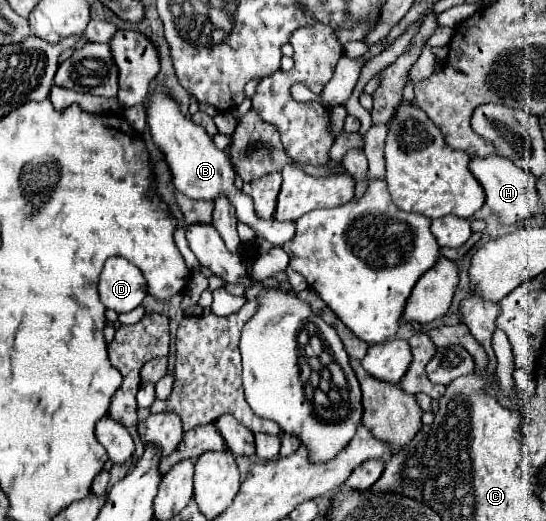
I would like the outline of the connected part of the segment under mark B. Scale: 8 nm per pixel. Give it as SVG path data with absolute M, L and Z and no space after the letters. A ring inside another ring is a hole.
M159 85L155 93L149 97L147 121L149 121L149 129L151 129L155 145L163 151L165 161L171 167L173 183L179 193L187 195L189 199L203 199L203 201L215 201L221 195L225 195L229 197L229 203L235 207L237 219L247 223L257 233L257 237L263 237L271 241L273 245L283 245L293 237L293 229L295 229L293 223L257 217L253 199L235 187L235 171L231 165L231 155L223 149L217 149L213 139L205 133L203 127L195 125L191 119L181 115L179 105L173 101L173 97L165 93L163 85Z

